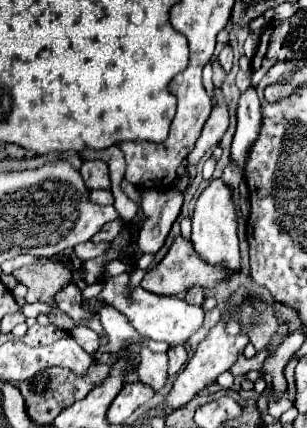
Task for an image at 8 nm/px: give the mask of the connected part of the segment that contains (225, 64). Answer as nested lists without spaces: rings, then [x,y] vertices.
[[[226,46],[220,54],[218,54],[218,62],[220,62],[220,66],[222,66],[222,70],[224,70],[224,74],[228,74],[230,70],[232,70],[232,62],[234,62],[234,52],[232,52],[232,48],[230,46]]]

